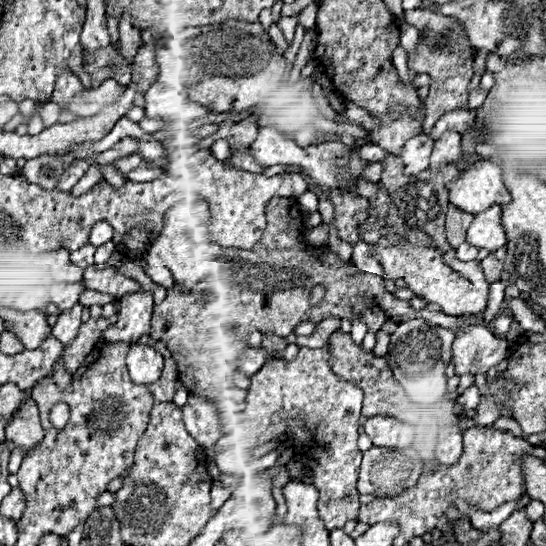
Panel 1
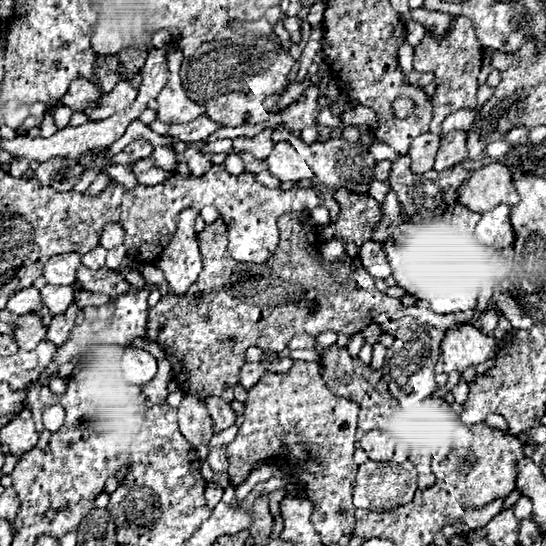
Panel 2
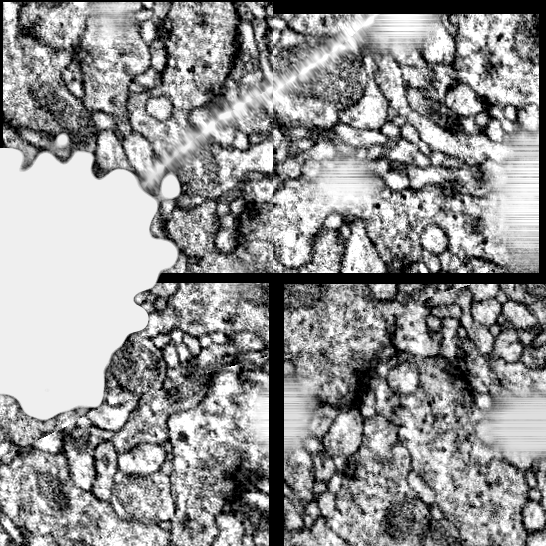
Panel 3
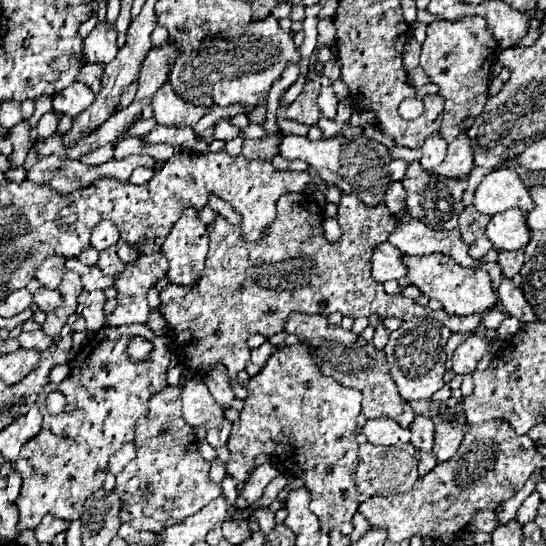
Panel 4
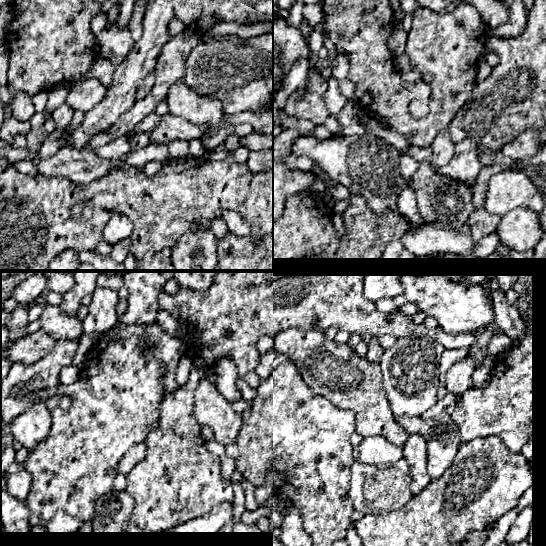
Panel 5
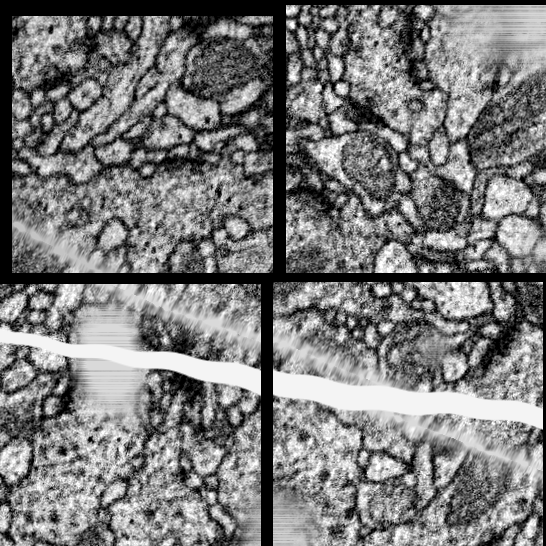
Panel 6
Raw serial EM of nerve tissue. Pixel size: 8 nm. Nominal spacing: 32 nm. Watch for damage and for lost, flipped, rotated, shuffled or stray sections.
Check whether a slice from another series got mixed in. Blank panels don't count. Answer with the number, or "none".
none

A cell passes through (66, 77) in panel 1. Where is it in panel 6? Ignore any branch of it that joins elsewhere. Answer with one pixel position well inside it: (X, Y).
(83, 97)

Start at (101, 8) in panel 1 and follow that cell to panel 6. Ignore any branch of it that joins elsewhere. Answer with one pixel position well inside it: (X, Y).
(116, 47)

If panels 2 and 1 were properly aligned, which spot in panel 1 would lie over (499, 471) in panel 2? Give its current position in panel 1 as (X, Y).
(511, 473)

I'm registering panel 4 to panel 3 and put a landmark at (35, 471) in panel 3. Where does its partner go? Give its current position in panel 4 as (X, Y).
(493, 444)

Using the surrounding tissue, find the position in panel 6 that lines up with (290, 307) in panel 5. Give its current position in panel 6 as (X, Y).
(286, 292)

